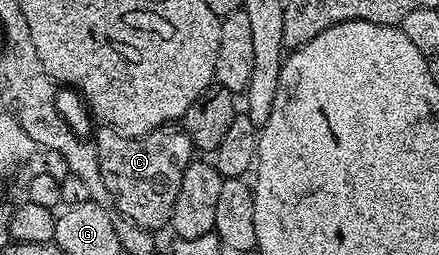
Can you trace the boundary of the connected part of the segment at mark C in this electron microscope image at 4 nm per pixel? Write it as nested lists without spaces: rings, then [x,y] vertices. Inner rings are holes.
[[[106,125],[99,129],[94,135],[98,168],[102,168],[102,184],[106,184],[111,205],[144,230],[165,229],[172,221],[178,188],[182,188],[182,172],[194,161],[190,136],[182,128],[161,128],[140,138],[127,138]]]

